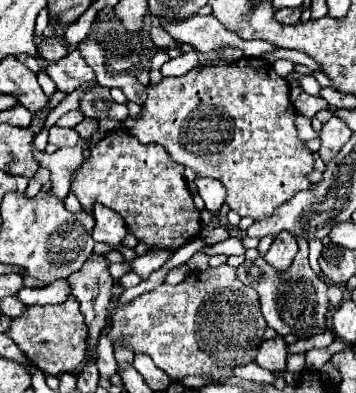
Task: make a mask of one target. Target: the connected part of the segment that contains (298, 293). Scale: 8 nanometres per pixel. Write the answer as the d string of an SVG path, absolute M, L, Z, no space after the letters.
M300 239L300 251L292 263L292 267L288 271L284 271L284 275L280 275L278 271L272 271L272 267L268 267L268 263L258 257L254 261L244 261L238 269L236 275L238 279L252 287L258 297L260 297L260 307L262 307L262 315L268 323L268 327L272 327L274 331L278 331L278 335L288 335L294 333L300 339L310 339L318 333L324 333L326 327L326 313L328 313L328 285L312 271L310 263L308 263L308 243L304 243L304 239Z

